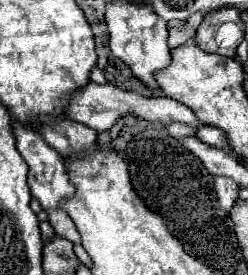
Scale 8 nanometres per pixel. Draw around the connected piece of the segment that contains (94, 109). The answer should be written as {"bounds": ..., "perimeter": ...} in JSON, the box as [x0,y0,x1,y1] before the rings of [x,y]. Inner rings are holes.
{"bounds":[68,83,230,151],"perimeter":[[[88,83],[86,85],[86,91],[78,91],[72,95],[70,103],[68,103],[68,117],[72,121],[78,121],[78,123],[84,123],[96,131],[106,131],[114,125],[114,121],[120,119],[120,115],[136,115],[144,121],[152,121],[152,123],[184,123],[184,125],[190,125],[190,127],[196,127],[196,137],[206,143],[206,145],[212,145],[212,147],[218,147],[222,151],[230,151],[230,145],[224,137],[224,131],[220,131],[218,127],[208,127],[208,123],[202,123],[196,113],[186,107],[184,103],[178,103],[176,99],[172,97],[144,97],[140,93],[134,93],[134,91],[122,91],[118,89],[116,85],[108,83],[108,85],[98,85],[98,83]]]}

